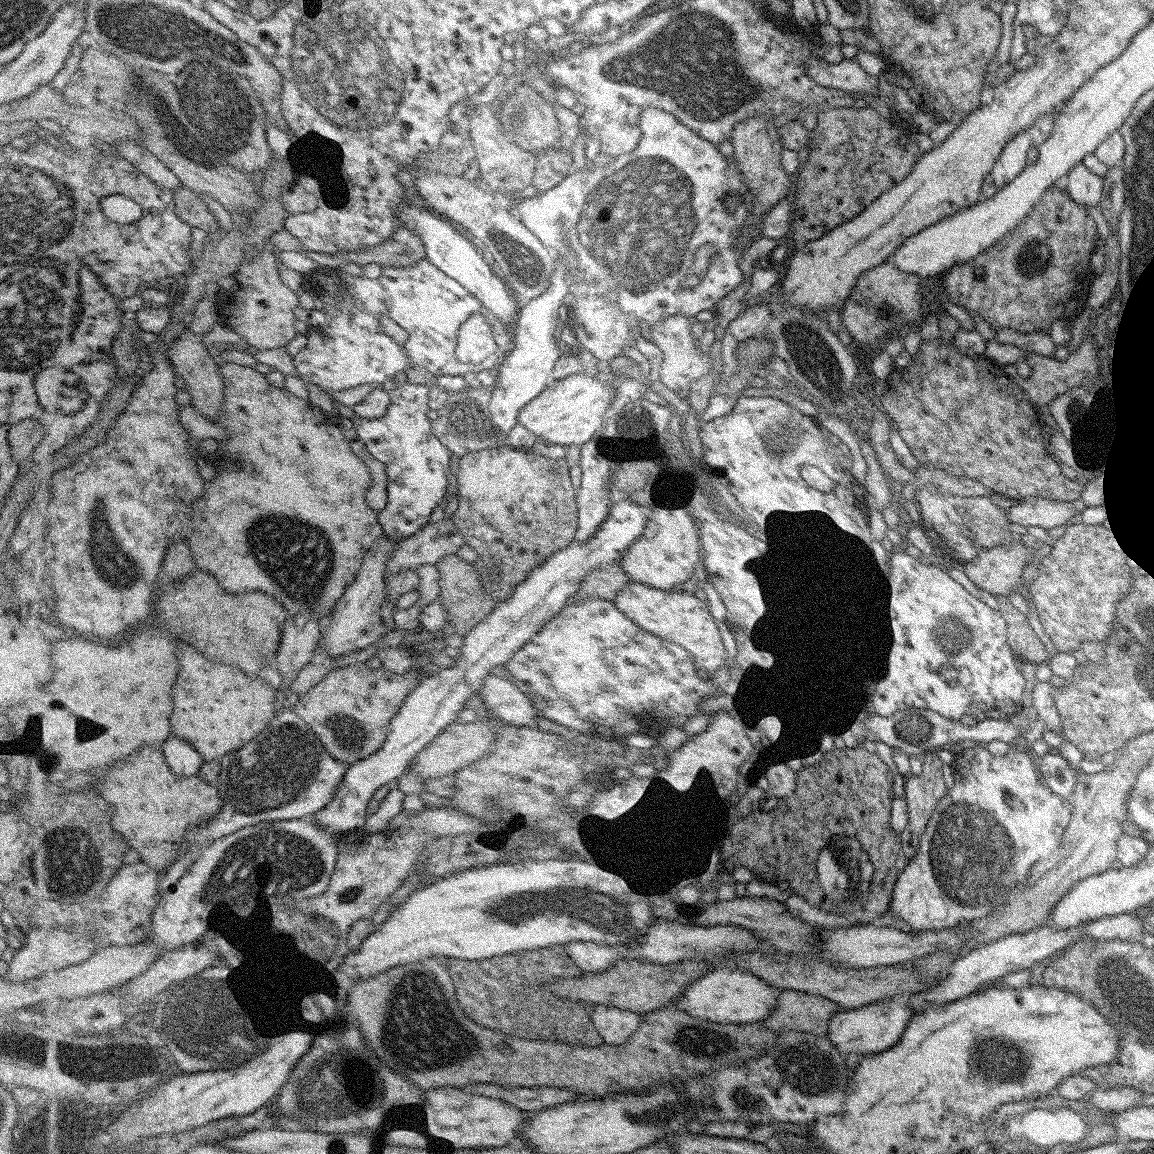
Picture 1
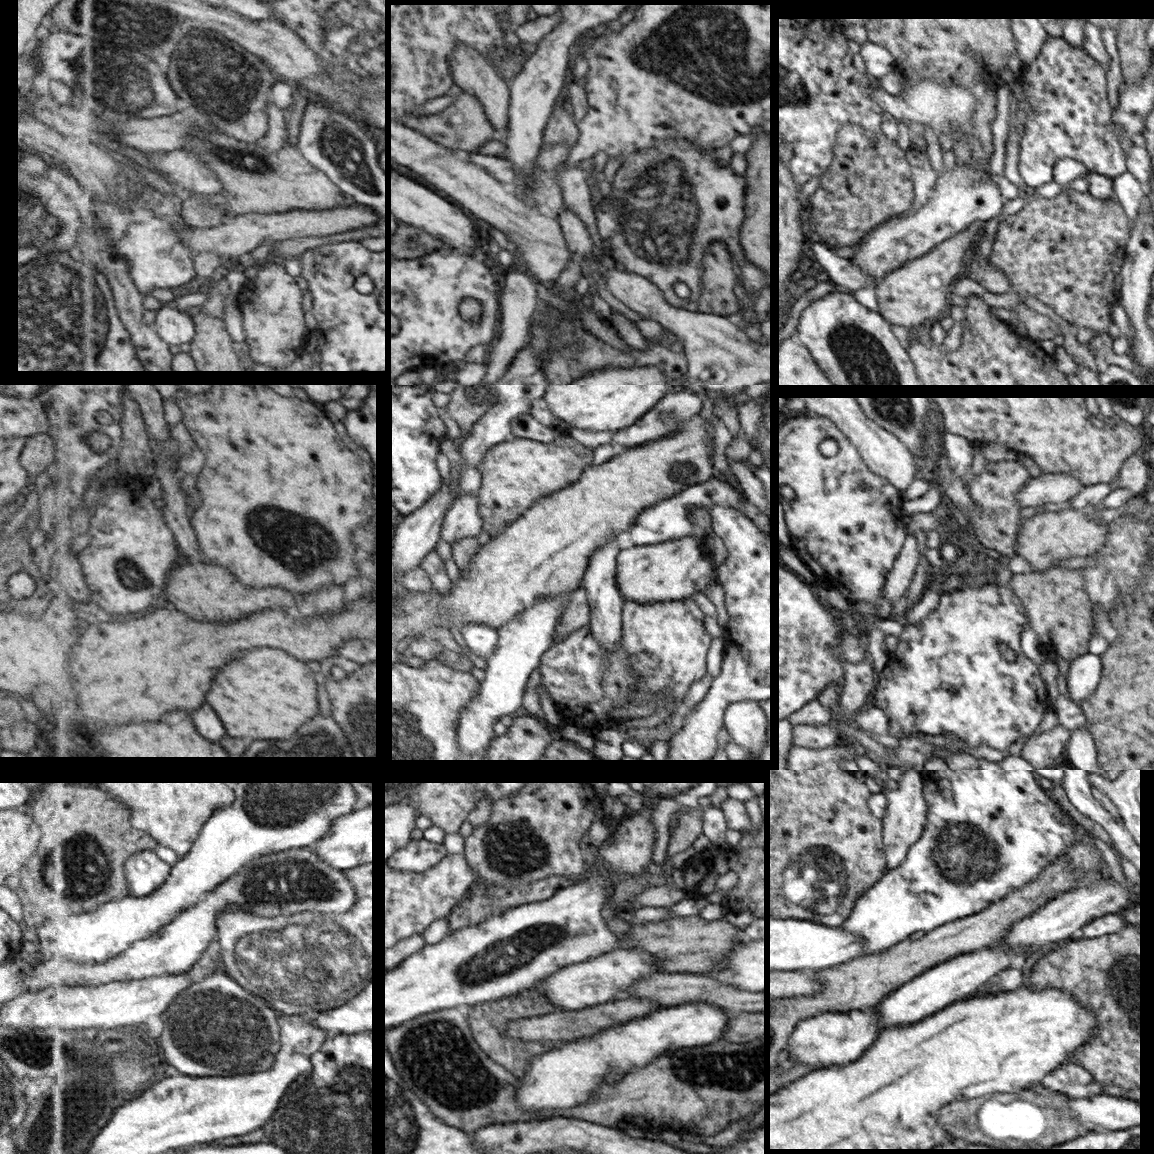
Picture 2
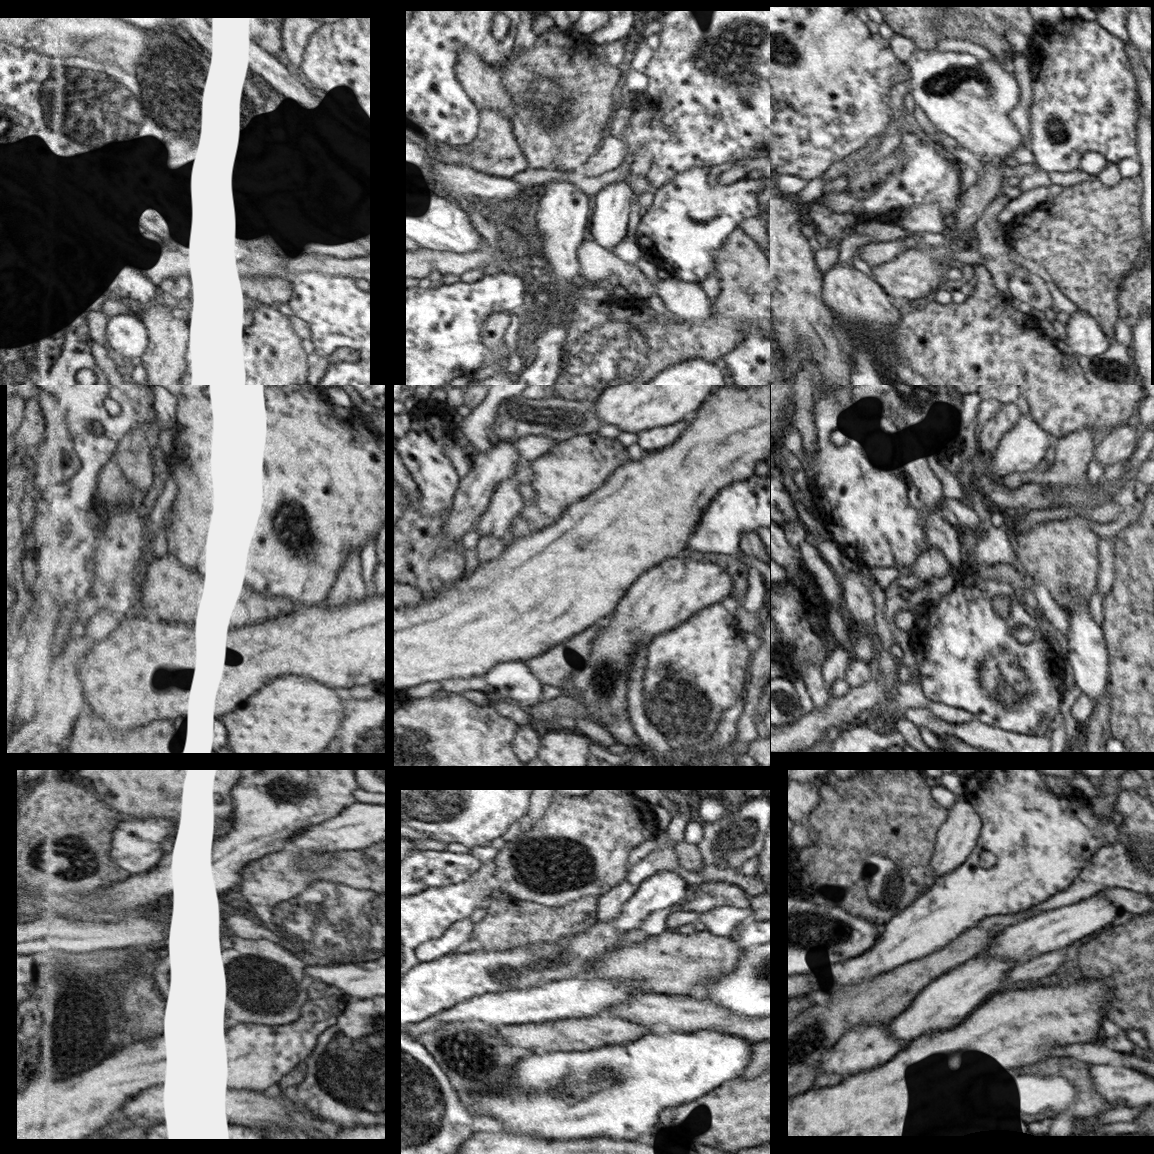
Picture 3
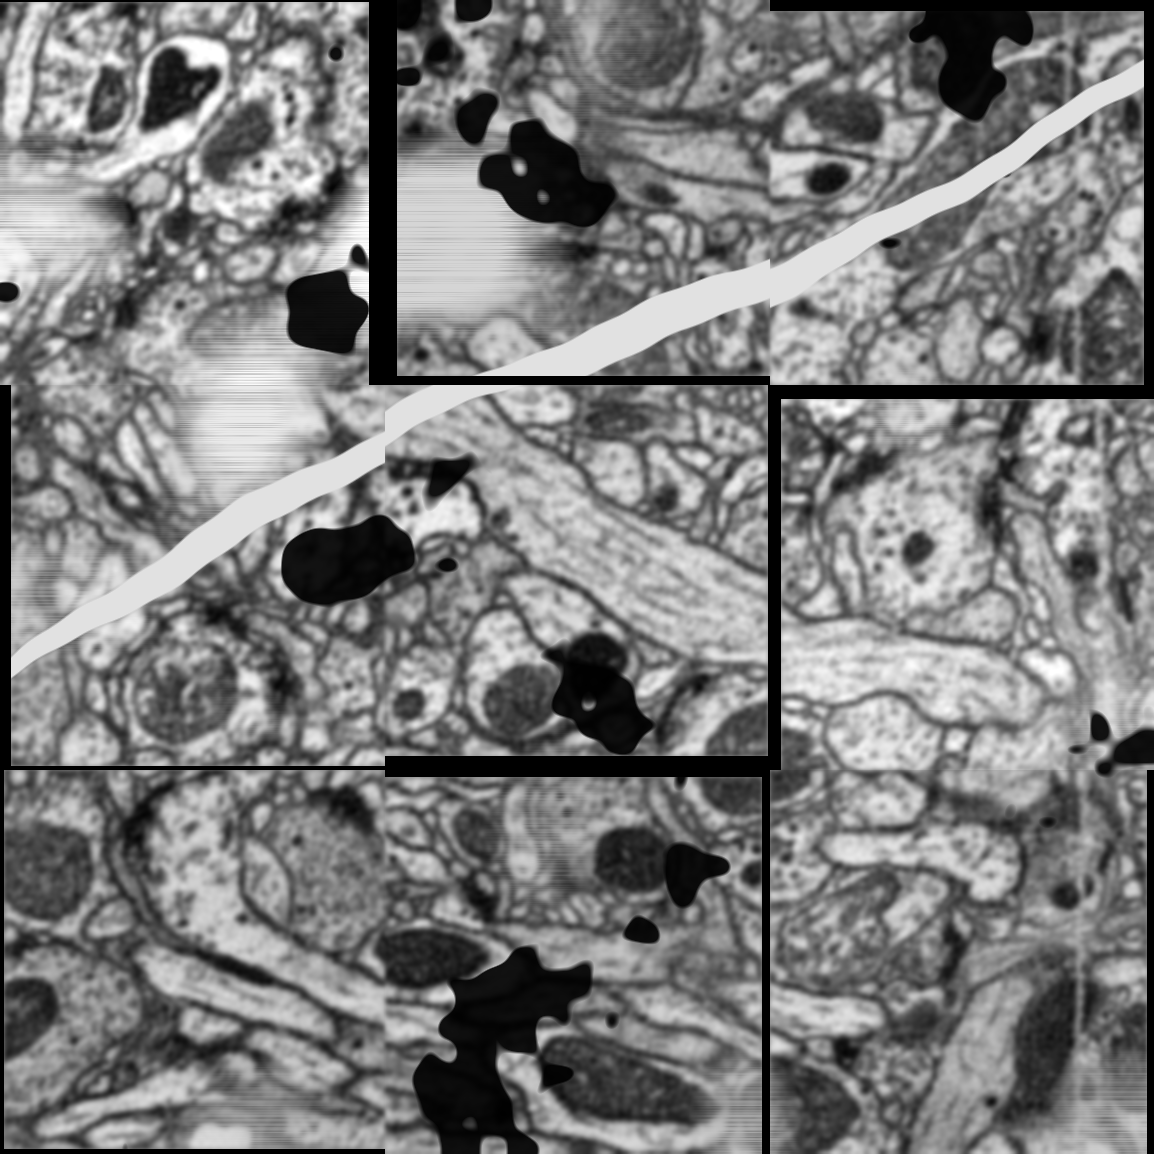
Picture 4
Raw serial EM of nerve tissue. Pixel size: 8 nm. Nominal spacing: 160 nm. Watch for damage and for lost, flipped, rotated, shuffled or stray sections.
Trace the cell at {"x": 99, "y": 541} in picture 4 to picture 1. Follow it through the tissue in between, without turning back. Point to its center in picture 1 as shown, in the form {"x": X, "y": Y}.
{"x": 1029, "y": 649}

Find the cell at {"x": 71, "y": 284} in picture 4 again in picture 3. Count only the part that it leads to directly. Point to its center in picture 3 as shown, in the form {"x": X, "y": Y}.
{"x": 1083, "y": 335}

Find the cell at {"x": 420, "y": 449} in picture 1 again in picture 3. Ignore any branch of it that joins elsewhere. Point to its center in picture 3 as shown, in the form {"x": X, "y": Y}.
{"x": 424, "y": 449}

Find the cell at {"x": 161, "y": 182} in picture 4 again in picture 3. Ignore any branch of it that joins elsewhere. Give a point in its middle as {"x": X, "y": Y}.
{"x": 993, "y": 245}

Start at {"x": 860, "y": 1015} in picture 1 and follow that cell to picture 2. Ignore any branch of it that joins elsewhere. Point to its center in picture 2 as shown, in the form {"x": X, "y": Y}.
{"x": 836, "y": 1038}

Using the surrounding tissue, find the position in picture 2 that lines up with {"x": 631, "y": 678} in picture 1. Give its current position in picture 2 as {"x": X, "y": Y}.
{"x": 623, "y": 691}

